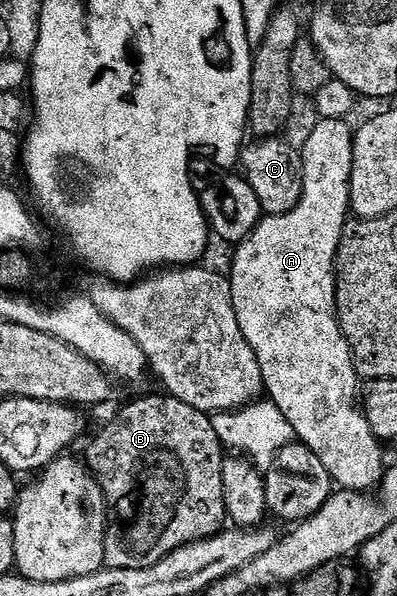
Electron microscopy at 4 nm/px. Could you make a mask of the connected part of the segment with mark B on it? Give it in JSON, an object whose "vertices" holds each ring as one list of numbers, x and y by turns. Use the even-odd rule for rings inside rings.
{"vertices":[[162,394,163,396,143,396,132,404,127,404,103,429,99,437,87,448,85,463,90,469,92,476,101,486,103,498,107,501,107,533,105,534,105,558,104,565,109,568,121,570,137,570,145,566,153,566,161,562,173,550,177,550,186,544,192,544,198,540,208,540,210,536,216,536,224,531,227,511,225,510,225,498,223,497,223,461,225,449,222,442,217,438,217,430,213,426,211,416,206,412,197,410,185,402,178,400,176,396]]}

